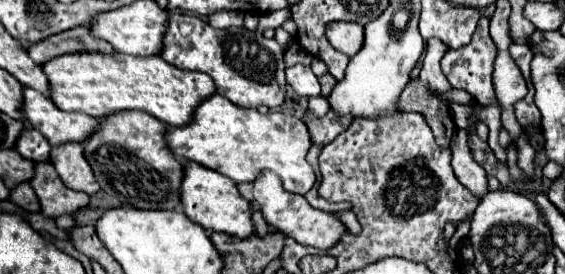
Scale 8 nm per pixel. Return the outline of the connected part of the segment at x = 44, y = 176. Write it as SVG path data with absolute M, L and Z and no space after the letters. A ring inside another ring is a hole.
M35 164L35 178L31 186L41 202L41 212L49 218L61 214L75 214L89 204L89 196L67 188L51 164Z

